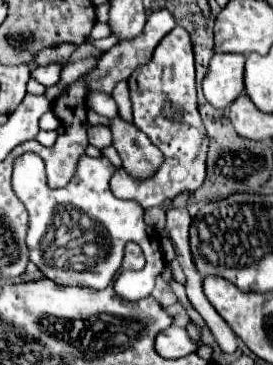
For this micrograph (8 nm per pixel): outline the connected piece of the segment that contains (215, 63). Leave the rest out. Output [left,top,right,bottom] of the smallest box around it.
[202,53,246,109]

